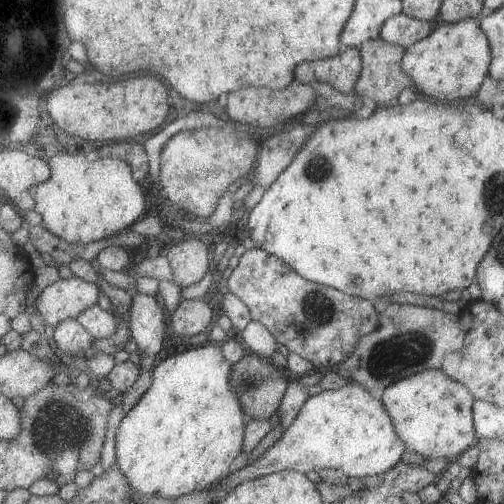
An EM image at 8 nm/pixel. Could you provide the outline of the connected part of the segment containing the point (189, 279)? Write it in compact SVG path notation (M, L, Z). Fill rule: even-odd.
M189 235L165 250L172 274L181 289L200 282L210 268L213 257L204 239L204 237Z

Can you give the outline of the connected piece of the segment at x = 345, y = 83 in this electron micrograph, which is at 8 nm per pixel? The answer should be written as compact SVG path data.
M358 47L343 48L337 56L316 62L302 62L296 66L296 79L300 83L317 80L334 86L339 92L351 92L360 77L362 56Z

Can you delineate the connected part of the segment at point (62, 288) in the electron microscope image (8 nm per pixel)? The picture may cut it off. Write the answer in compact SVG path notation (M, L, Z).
M73 276L50 286L38 298L39 325L49 324L56 328L70 318L80 319L86 308L98 302L96 284L80 276Z

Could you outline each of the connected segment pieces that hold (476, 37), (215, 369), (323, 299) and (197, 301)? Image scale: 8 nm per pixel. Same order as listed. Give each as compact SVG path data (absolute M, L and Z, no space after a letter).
M464 18L455 24L440 24L427 38L405 49L402 69L425 98L461 102L476 97L489 74L491 49L476 18Z
M210 342L201 344L197 347L189 347L188 350L185 350L182 354L170 356L162 360L156 368L153 368L150 388L146 390L146 393L140 398L140 401L132 410L126 413L126 416L124 416L120 422L120 426L118 426L116 432L116 461L118 466L120 466L120 470L124 472L124 476L128 478L132 489L138 493L144 495L159 495L163 498L178 498L178 496L190 494L190 492L205 490L208 486L215 484L218 478L228 473L233 460L242 452L248 418L244 413L244 408L242 408L240 400L238 400L238 396L236 396L235 390L232 390L232 384L230 384L232 364L224 358L220 346L209 343Z
M264 248L246 250L240 257L238 268L231 271L227 277L228 290L248 306L252 320L264 324L277 342L286 346L290 353L312 362L317 370L334 369L336 364L346 360L354 352L360 338L376 330L378 325L379 314L372 302L349 296L327 285L305 280L296 270L292 270L280 258L268 254Z
M202 297L184 300L172 316L168 316L168 326L172 330L172 335L190 338L206 331L214 315L214 308L203 300Z

